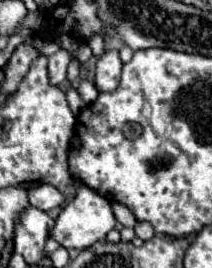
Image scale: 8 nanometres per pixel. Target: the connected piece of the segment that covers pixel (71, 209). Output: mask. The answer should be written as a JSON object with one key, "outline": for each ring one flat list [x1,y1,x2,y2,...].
{"outline":[[82,185,78,189,78,193,74,195,74,199,60,211,56,223,50,231,50,237,56,239,60,243,60,247,64,247,64,249,86,249,86,247,94,245,96,241,106,239,108,231,114,227,116,227,116,217,112,213,110,201,104,199,100,193,92,191,90,187]]}

